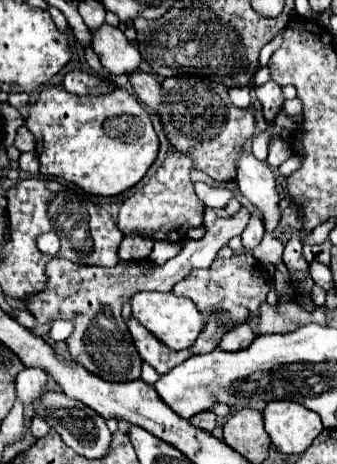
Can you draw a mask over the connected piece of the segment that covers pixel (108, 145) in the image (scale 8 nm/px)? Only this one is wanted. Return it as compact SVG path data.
M51 86L31 106L25 126L37 142L39 172L65 178L95 196L117 196L135 186L159 150L149 114L123 86L101 96L77 96Z

